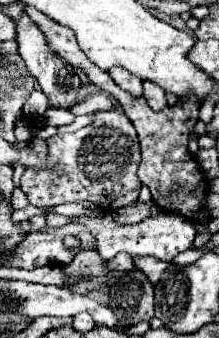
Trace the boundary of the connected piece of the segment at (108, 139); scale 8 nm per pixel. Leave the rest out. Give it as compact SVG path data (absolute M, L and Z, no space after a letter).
M122 109L98 111L92 123L64 135L54 135L46 141L50 161L62 165L66 173L50 173L50 169L26 169L20 179L20 189L34 207L54 207L60 203L90 201L106 211L128 207L136 203L140 193L140 179L136 175L140 165L140 143L134 125Z

